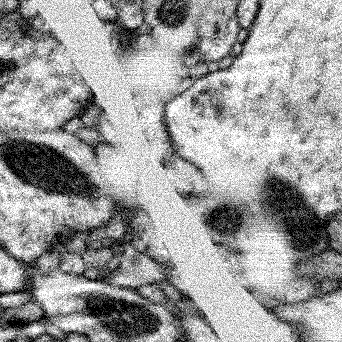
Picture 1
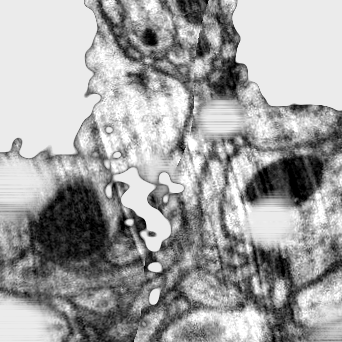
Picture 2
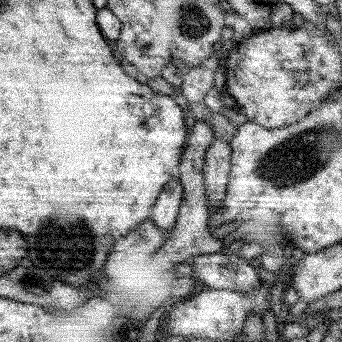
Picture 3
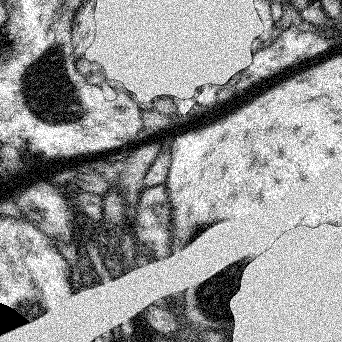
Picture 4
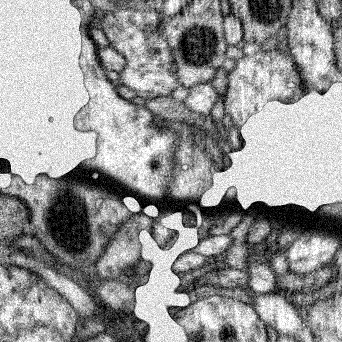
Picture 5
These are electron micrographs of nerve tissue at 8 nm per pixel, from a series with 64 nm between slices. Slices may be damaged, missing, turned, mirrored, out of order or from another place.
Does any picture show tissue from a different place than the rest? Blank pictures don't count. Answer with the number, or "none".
none

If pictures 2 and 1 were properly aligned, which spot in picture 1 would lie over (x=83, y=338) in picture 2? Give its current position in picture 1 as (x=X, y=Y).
(x=301, y=331)

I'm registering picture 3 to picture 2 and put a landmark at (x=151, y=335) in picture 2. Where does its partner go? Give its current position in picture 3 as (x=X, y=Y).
(x=148, y=316)

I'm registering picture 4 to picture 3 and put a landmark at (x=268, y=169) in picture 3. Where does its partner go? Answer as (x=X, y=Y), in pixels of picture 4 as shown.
(x=78, y=119)

